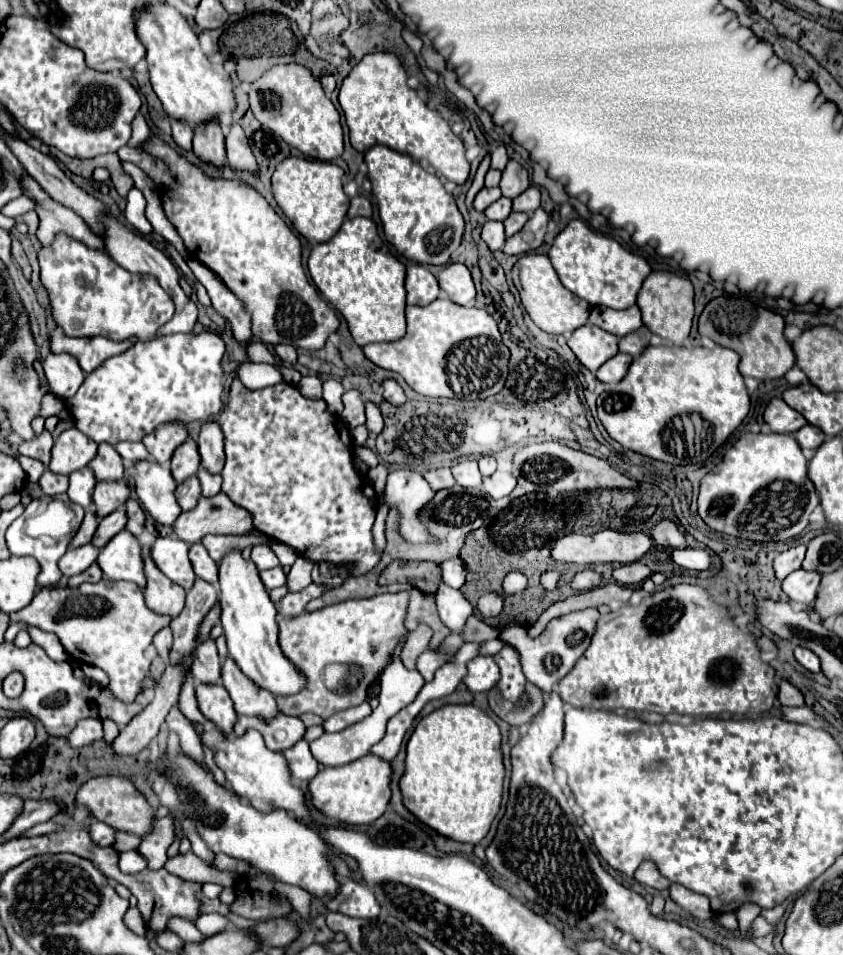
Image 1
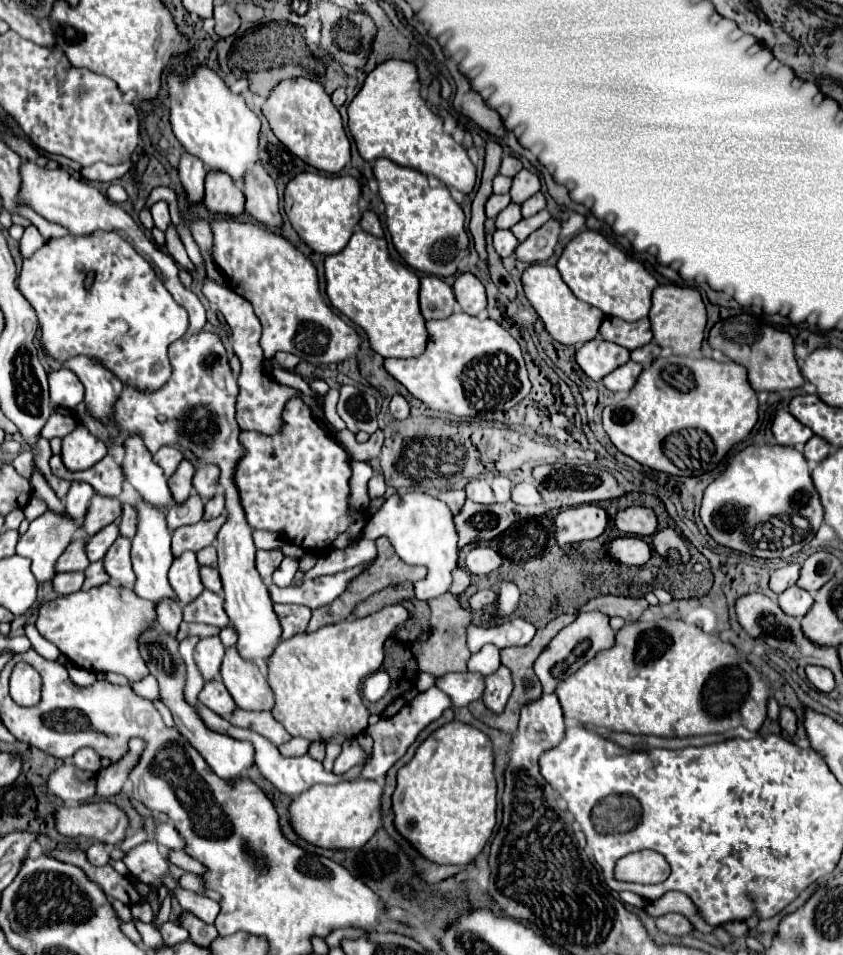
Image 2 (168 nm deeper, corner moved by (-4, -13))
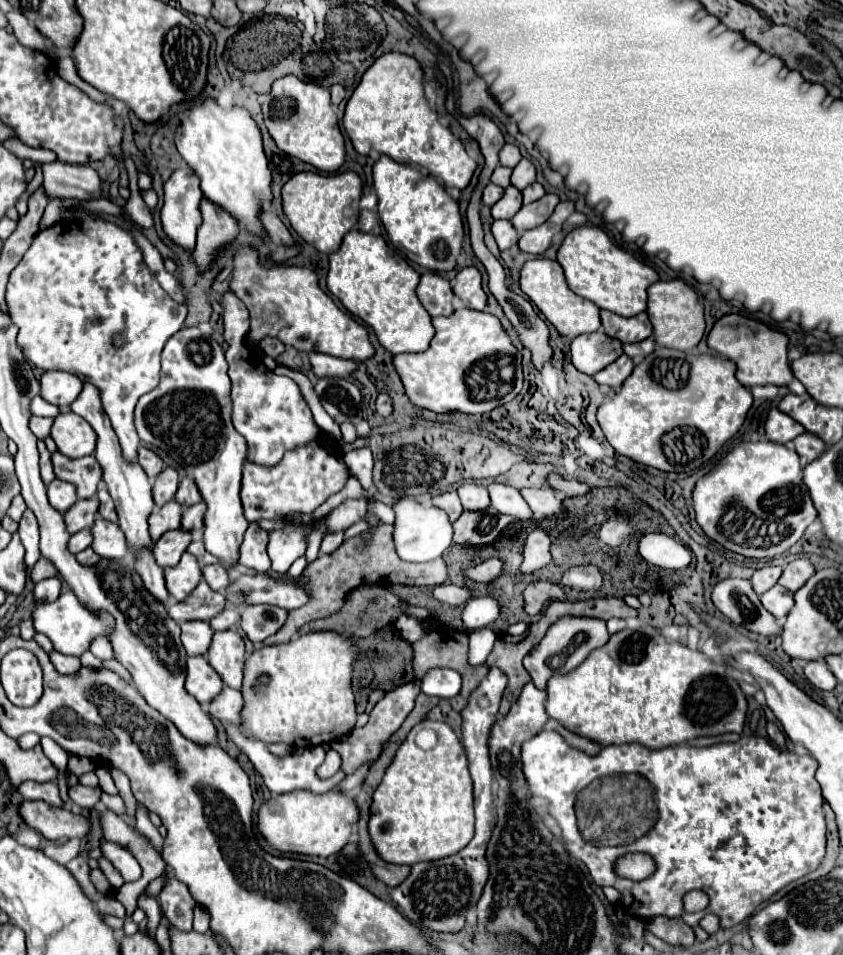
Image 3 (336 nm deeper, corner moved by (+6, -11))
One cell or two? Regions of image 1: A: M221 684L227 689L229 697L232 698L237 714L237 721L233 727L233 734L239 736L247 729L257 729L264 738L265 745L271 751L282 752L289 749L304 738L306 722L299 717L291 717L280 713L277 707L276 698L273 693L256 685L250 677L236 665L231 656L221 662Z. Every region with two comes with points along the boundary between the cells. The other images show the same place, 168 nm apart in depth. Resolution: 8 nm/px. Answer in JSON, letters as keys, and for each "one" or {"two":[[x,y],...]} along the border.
{"A":{"two":[[279,712],[270,717],[264,717],[260,714],[237,714]]}}

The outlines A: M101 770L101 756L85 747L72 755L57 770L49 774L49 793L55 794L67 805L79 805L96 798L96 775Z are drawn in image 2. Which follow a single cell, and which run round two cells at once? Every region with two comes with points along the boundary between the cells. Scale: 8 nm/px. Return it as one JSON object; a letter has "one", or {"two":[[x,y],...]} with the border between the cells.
{"A":{"two":[[70,760],[78,767],[91,771],[95,775]]}}

